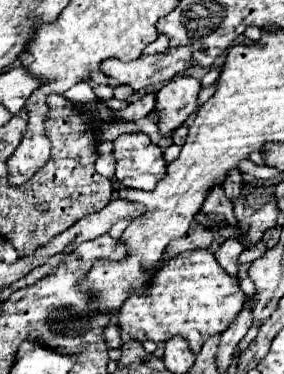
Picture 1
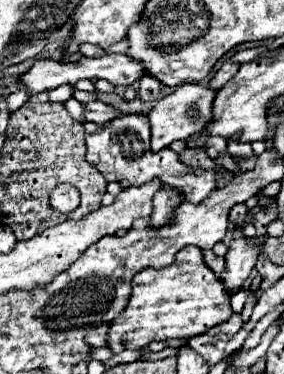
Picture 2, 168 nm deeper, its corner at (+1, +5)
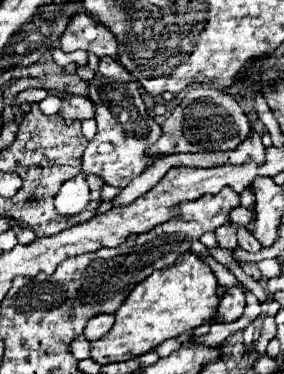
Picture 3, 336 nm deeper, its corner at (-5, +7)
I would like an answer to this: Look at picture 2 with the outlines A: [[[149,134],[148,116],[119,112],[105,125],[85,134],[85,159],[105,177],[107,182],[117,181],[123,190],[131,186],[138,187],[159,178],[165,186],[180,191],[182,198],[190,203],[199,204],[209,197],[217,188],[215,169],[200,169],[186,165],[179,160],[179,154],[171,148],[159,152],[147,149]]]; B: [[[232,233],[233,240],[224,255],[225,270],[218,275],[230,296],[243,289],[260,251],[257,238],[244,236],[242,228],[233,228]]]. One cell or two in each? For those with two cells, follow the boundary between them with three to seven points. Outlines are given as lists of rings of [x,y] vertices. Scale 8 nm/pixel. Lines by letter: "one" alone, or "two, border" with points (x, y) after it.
A: one
B: one

